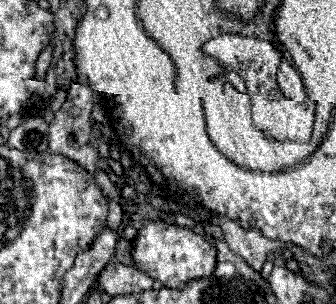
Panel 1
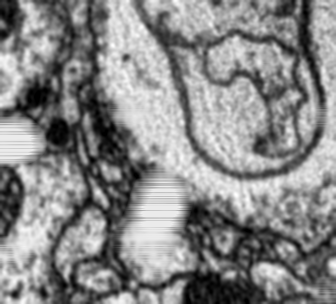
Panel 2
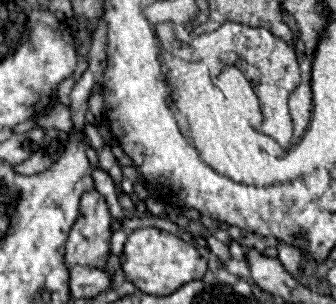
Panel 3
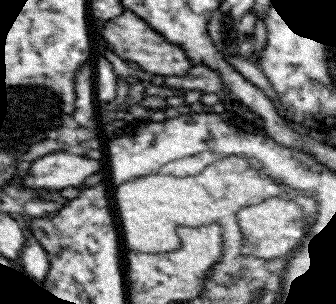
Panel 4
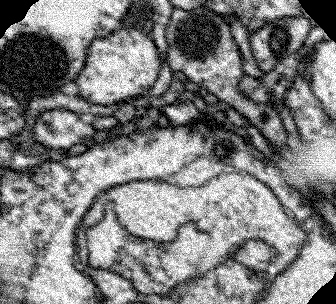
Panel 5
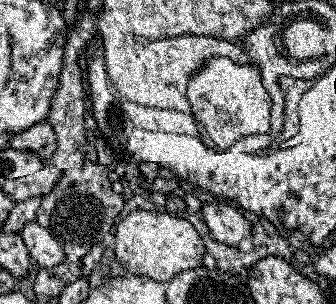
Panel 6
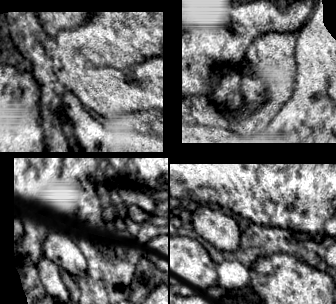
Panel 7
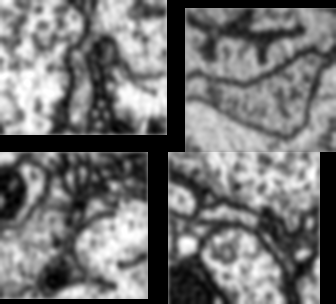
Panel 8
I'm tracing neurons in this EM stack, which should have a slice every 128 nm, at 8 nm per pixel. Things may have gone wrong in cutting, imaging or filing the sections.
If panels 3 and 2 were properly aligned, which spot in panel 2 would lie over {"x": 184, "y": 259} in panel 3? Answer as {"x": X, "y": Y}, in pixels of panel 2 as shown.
{"x": 175, "y": 249}

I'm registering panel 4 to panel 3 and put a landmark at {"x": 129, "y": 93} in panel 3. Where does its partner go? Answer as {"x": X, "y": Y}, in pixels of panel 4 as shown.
{"x": 237, "y": 145}

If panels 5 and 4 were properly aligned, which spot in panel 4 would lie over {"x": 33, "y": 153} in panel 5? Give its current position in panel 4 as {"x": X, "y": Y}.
{"x": 53, "y": 195}

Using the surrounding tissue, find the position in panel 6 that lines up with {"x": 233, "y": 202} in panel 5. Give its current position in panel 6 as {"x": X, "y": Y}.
{"x": 142, "y": 73}

